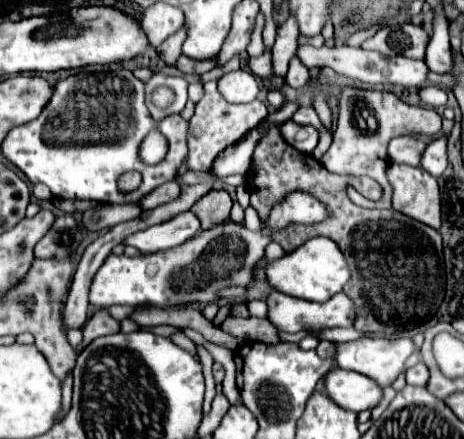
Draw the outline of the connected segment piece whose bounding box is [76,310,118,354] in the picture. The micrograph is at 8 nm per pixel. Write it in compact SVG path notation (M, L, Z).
M96 310L94 316L84 324L82 328L82 342L76 346L76 354L94 338L100 336L108 336L108 334L116 334L118 332L118 320L114 320L106 310Z

